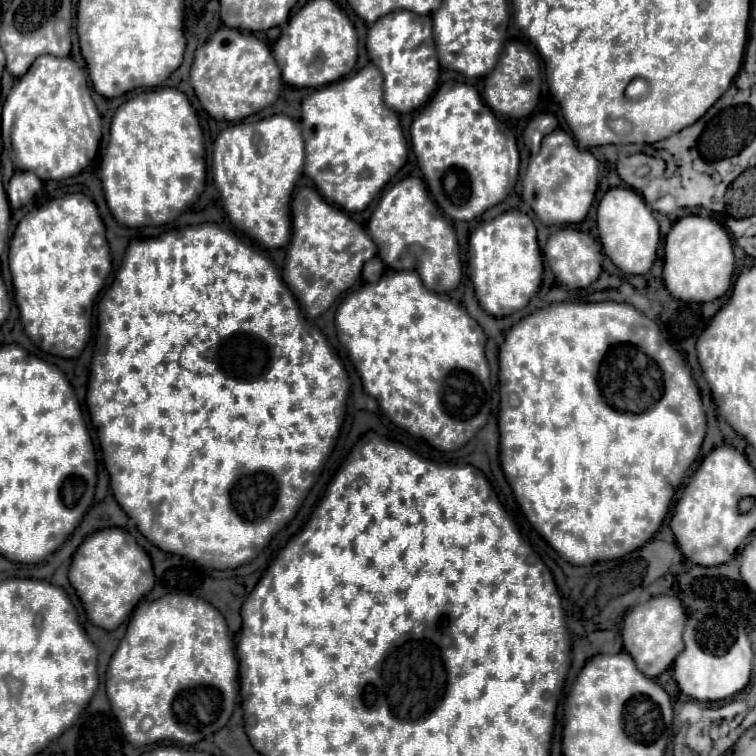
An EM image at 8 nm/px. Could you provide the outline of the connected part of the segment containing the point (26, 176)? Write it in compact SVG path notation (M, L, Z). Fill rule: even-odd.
M26 171L14 173L14 177L10 179L10 183L6 186L10 205L14 209L26 205L28 201L32 201L35 198L41 187L43 188L42 180L34 177L34 173L26 173Z

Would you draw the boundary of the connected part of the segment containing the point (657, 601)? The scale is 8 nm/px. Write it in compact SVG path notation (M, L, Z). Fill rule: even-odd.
M670 595L652 597L648 603L634 607L624 617L624 625L622 625L624 651L634 657L634 663L638 665L638 669L642 669L642 673L646 673L646 677L658 677L660 673L664 673L678 657L678 653L684 649L682 643L684 621L686 621L686 613L682 603Z

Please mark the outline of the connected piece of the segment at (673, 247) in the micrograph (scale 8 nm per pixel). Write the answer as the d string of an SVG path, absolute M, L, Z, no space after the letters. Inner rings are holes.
M680 217L664 241L664 285L680 301L714 301L732 287L734 253L732 241L722 225L710 217Z

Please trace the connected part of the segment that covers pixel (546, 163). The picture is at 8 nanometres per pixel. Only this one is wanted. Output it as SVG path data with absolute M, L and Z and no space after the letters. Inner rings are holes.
M556 129L542 139L540 153L530 161L524 181L522 199L532 207L544 225L580 223L588 215L598 189L598 161L590 151L580 151L574 139Z

